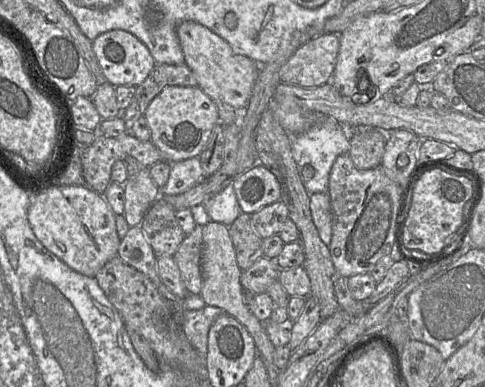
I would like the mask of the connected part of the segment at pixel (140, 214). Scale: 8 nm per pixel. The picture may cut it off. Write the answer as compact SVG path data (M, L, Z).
M143 167L123 184L125 191L124 213L130 227L140 223L150 206L160 197L160 188L153 181L149 167Z

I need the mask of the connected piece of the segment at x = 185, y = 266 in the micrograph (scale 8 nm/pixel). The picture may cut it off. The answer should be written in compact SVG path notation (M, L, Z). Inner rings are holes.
M196 224L194 230L185 236L173 255L188 292L196 295L200 294L202 287L200 266L202 230L203 226Z

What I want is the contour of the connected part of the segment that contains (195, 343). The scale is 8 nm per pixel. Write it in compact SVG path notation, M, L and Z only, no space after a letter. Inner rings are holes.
M207 304L202 309L183 312L183 331L191 345L201 356L207 354L208 332L211 325L223 313L225 311L221 308Z

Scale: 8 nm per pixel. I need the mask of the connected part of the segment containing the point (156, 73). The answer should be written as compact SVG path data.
M156 64L147 78L136 86L135 95L130 105L125 110L121 110L121 117L127 125L144 115L152 99L164 87L170 85L197 86L198 84L193 72L186 64Z

